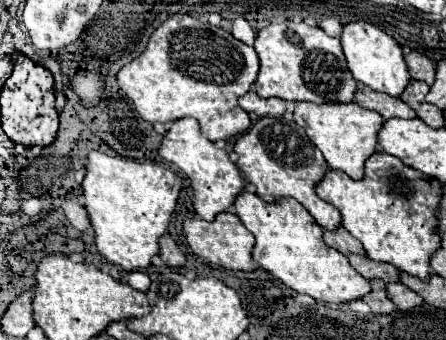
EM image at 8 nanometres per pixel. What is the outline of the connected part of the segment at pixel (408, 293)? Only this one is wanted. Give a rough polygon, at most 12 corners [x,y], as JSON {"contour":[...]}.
{"contour":[[402,282],[386,284],[390,300],[400,310],[422,304]]}

